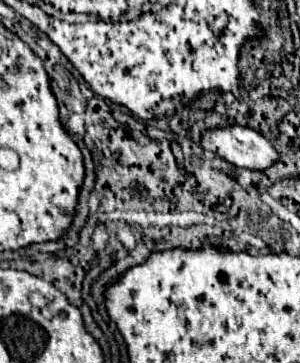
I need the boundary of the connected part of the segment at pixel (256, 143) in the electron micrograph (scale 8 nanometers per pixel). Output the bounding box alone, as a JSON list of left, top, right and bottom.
[200,125,278,171]

